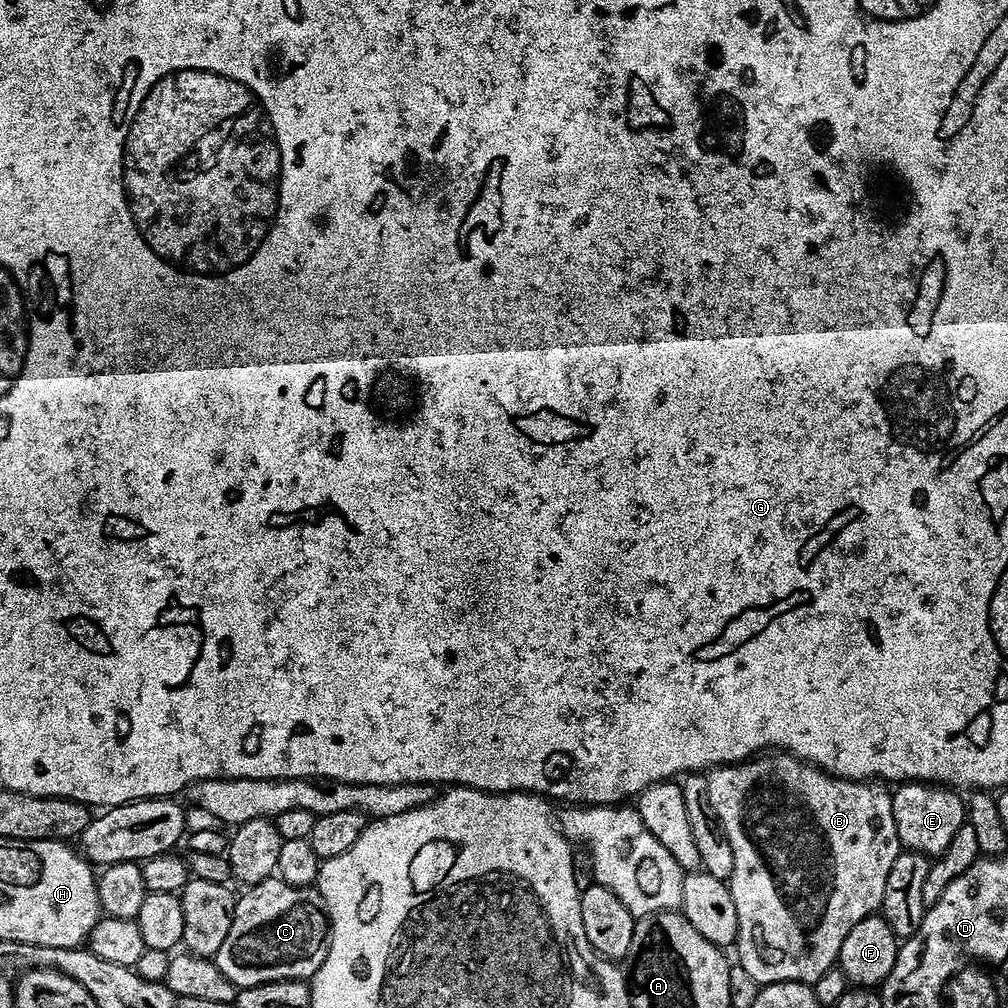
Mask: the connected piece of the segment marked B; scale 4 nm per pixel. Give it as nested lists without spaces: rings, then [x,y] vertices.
[[[757,754],[749,759],[741,760],[738,764],[722,764],[707,773],[710,782],[710,806],[714,806],[714,814],[718,814],[720,824],[724,827],[726,838],[730,842],[730,850],[734,850],[734,870],[730,874],[730,878],[726,881],[730,890],[730,898],[734,898],[734,910],[738,910],[738,934],[734,951],[740,955],[740,964],[744,967],[744,972],[752,980],[757,980],[757,985],[773,984],[774,982],[802,982],[803,984],[815,985],[818,978],[822,978],[822,974],[826,974],[826,970],[830,970],[839,961],[840,951],[842,950],[842,942],[846,942],[846,934],[850,934],[850,930],[854,930],[854,926],[858,926],[858,922],[862,922],[862,918],[873,915],[883,905],[884,895],[886,894],[886,878],[890,878],[890,866],[894,866],[894,862],[898,858],[898,854],[902,850],[900,847],[900,839],[898,838],[898,830],[894,830],[894,806],[892,805],[892,792],[889,791],[883,783],[869,782],[866,780],[844,780],[840,776],[831,776],[825,772],[823,768],[818,768],[814,764],[806,764],[804,761],[791,754]]]

